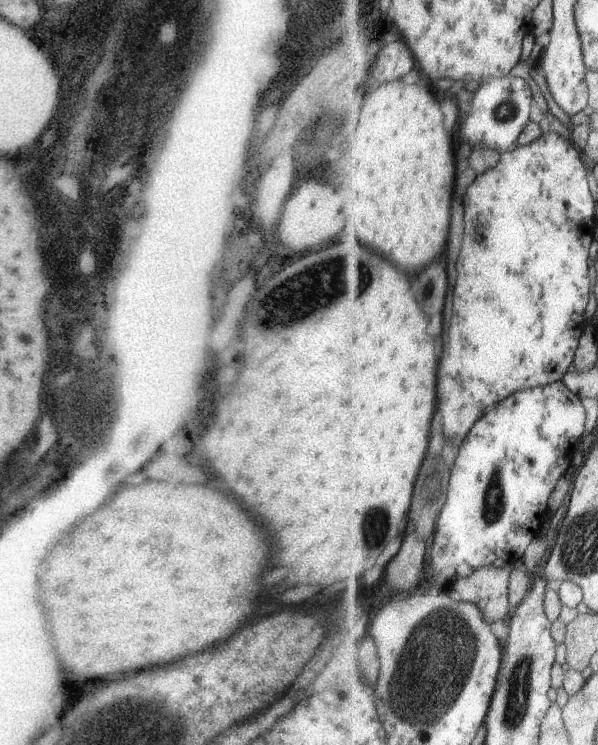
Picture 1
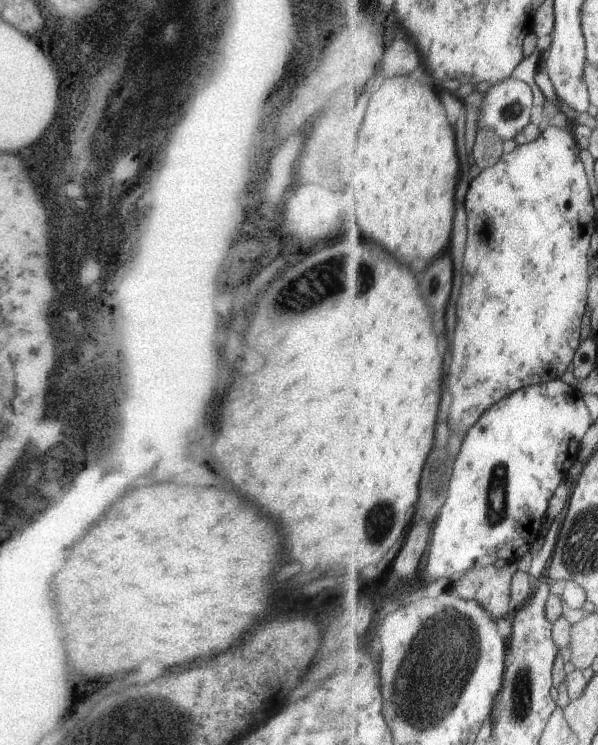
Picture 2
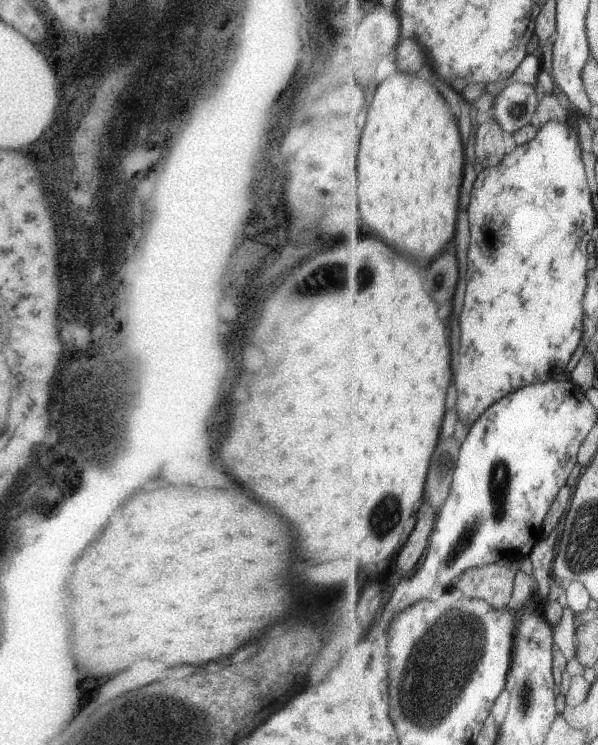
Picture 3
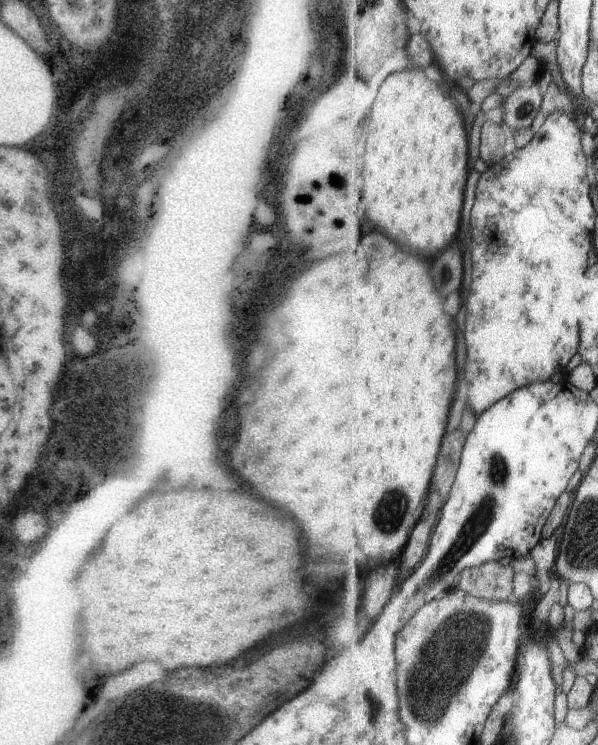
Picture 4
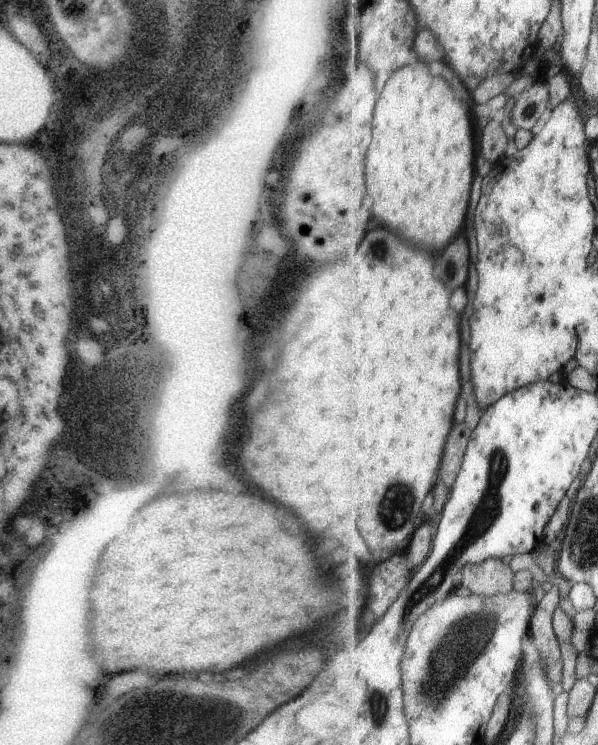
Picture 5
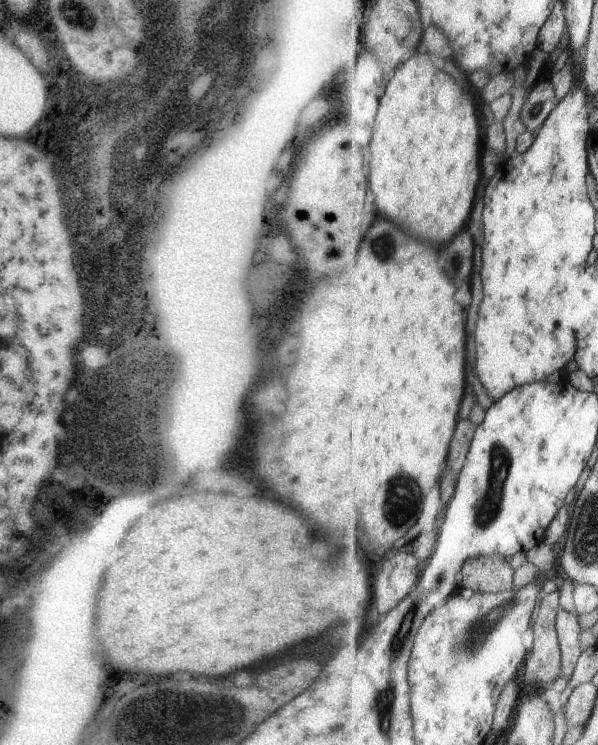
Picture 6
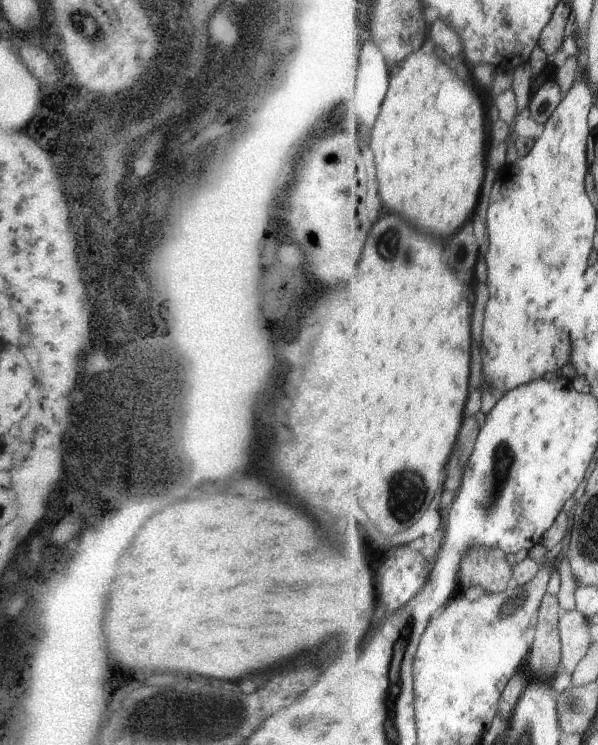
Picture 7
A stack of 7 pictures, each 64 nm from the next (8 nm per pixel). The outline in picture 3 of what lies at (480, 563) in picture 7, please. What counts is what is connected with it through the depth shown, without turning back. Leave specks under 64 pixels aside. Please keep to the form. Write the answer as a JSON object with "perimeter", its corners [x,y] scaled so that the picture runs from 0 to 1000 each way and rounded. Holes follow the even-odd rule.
{"perimeter":[[[871,753],[843,758],[818,757],[781,764],[761,791],[769,799],[813,805],[824,816],[849,816],[860,793],[860,779],[871,765]]]}

